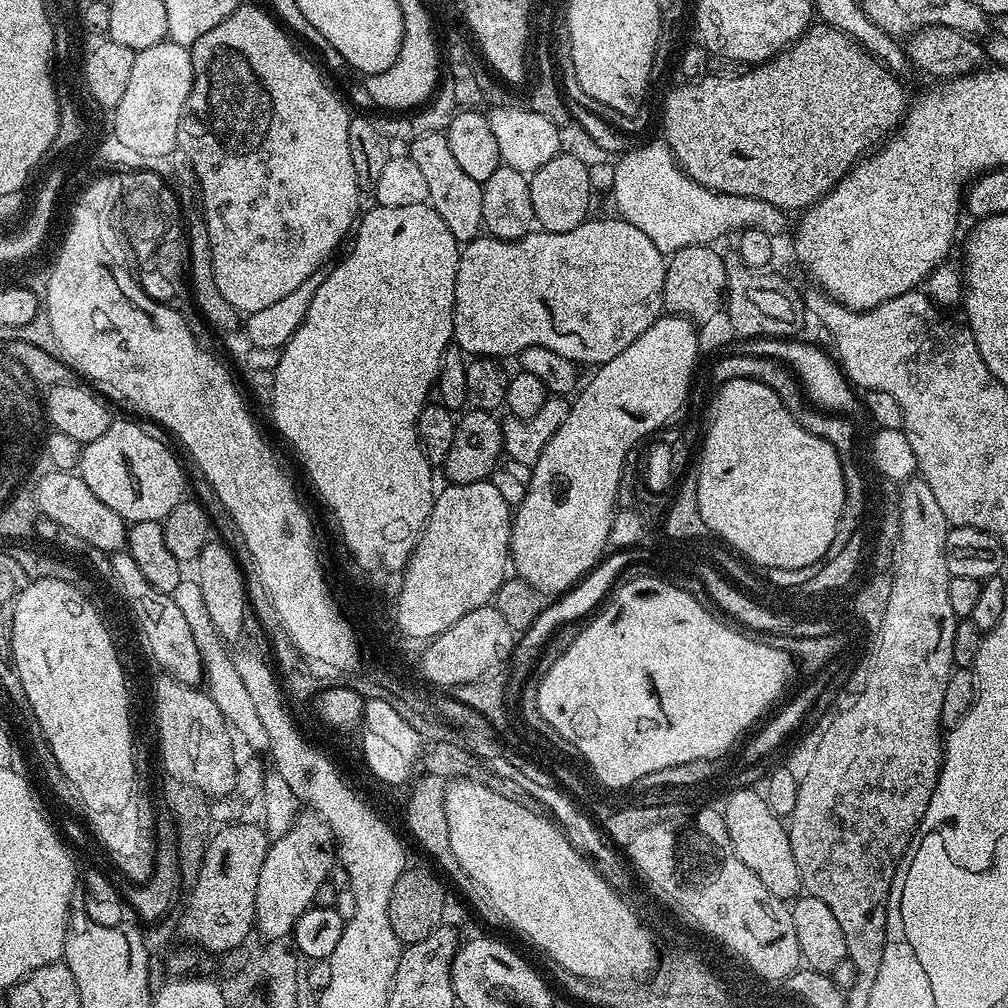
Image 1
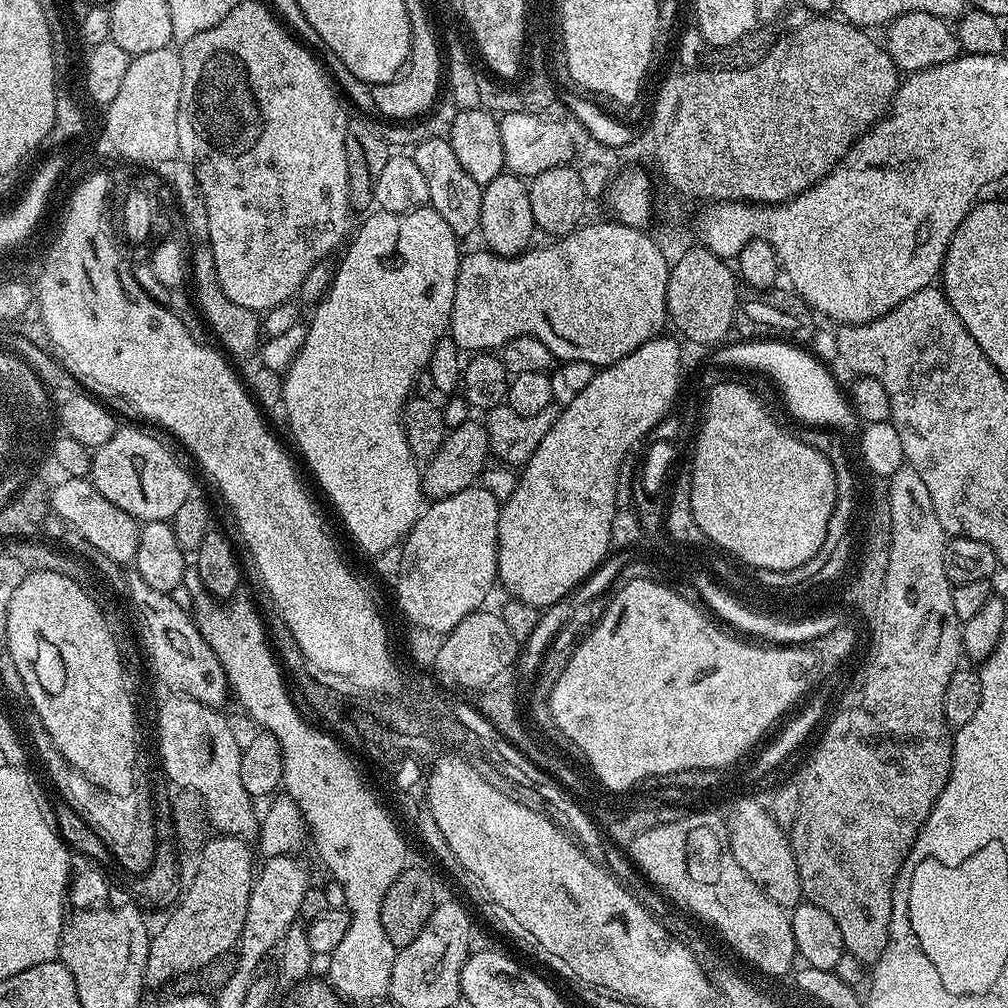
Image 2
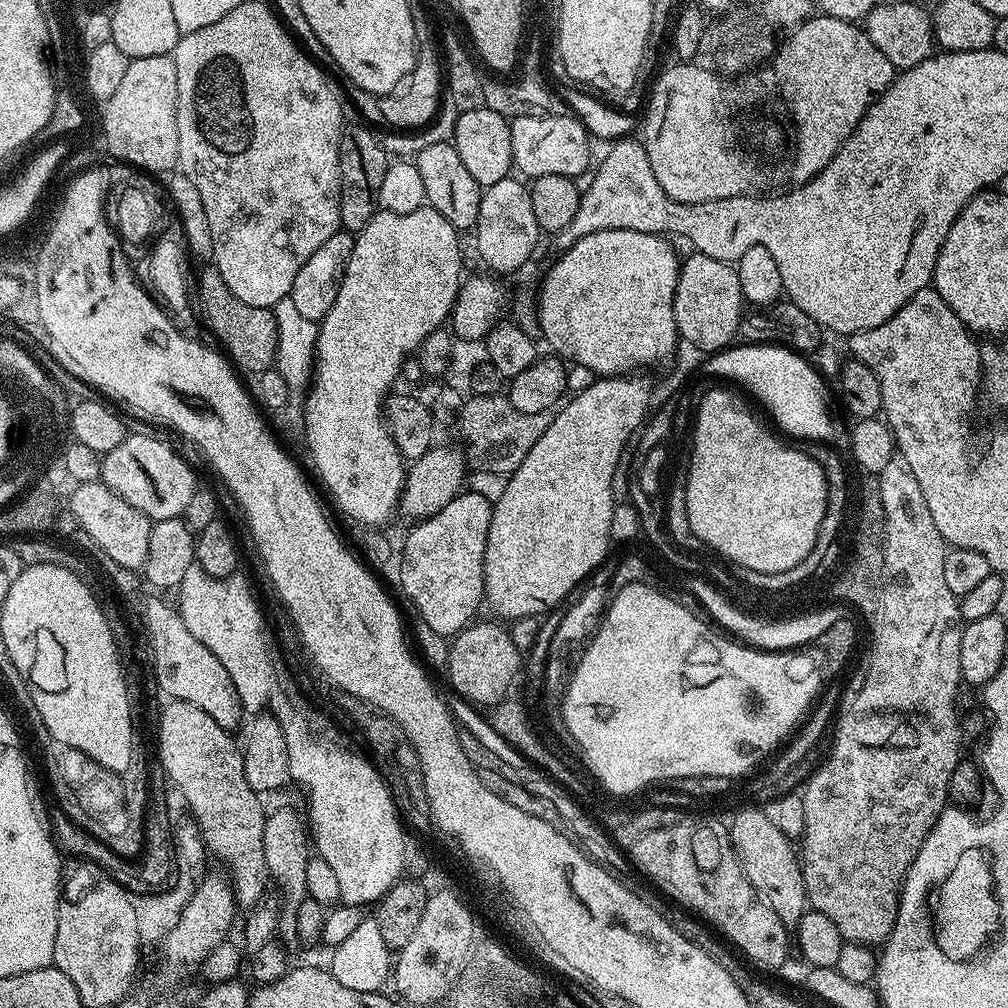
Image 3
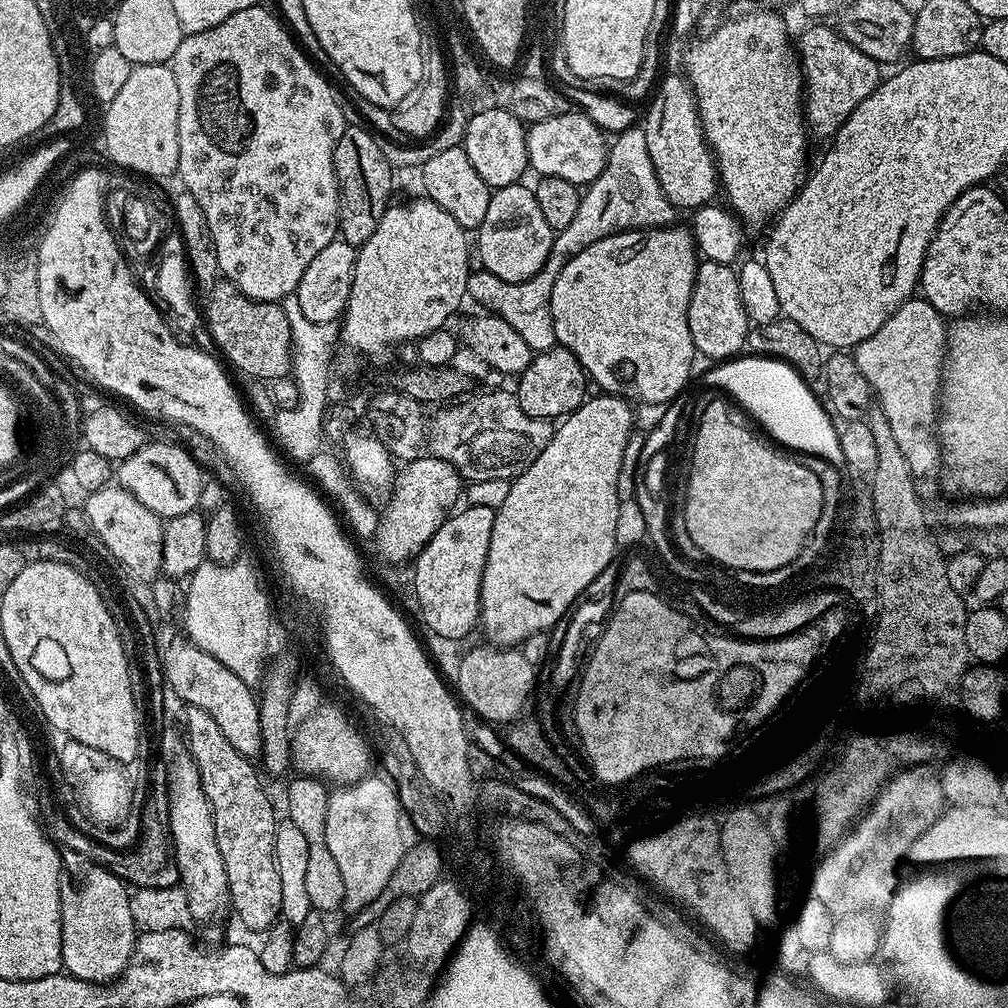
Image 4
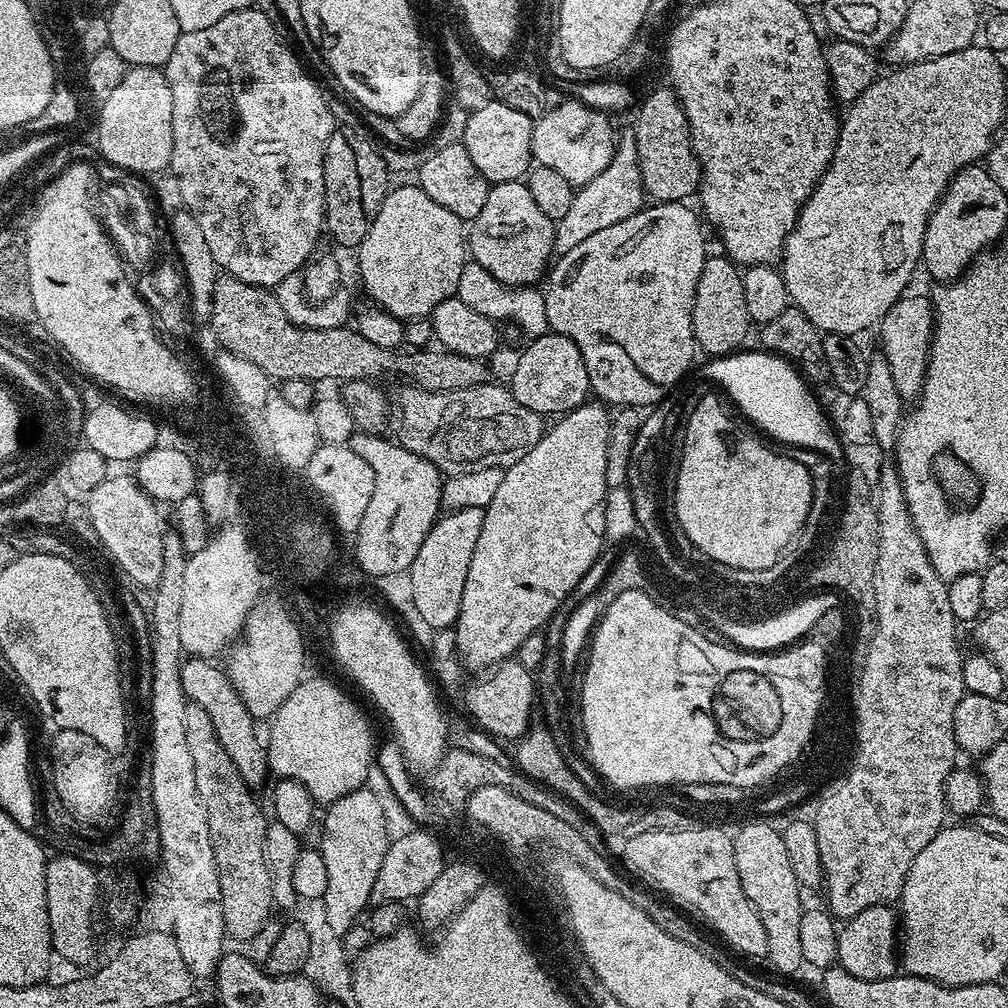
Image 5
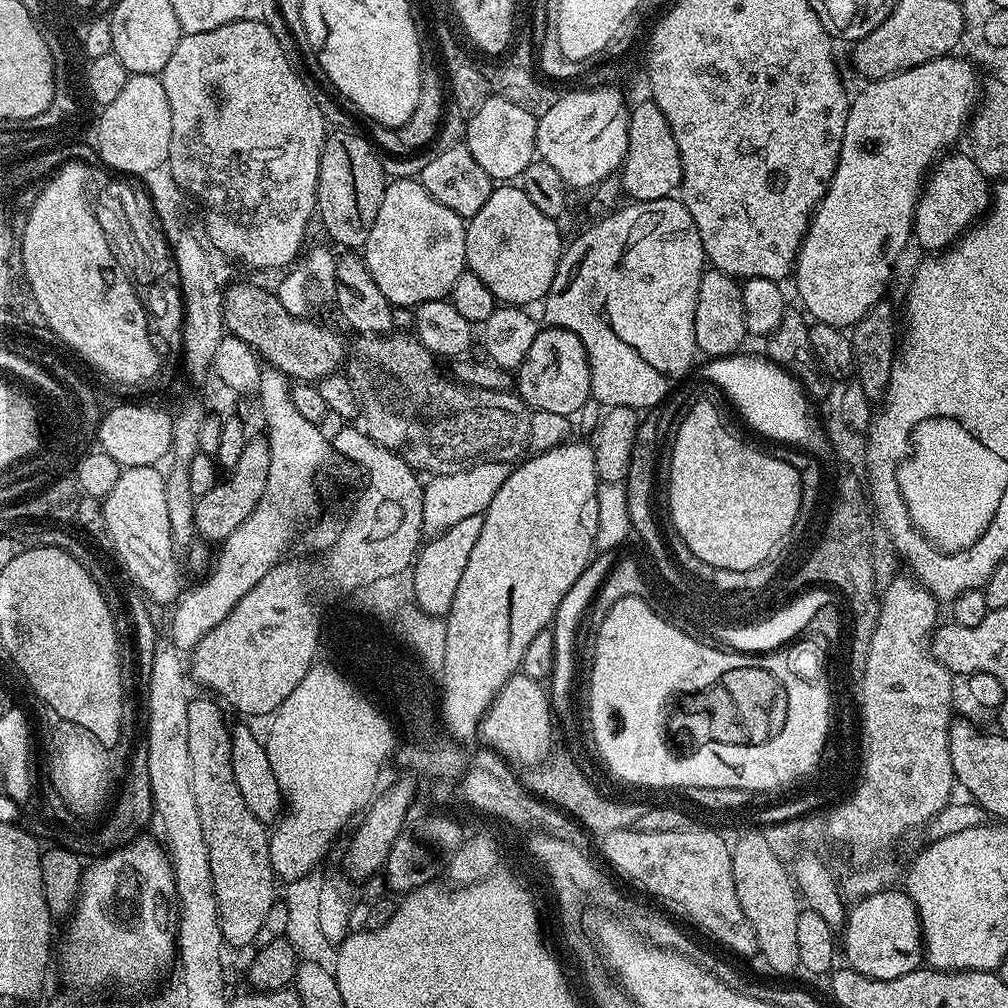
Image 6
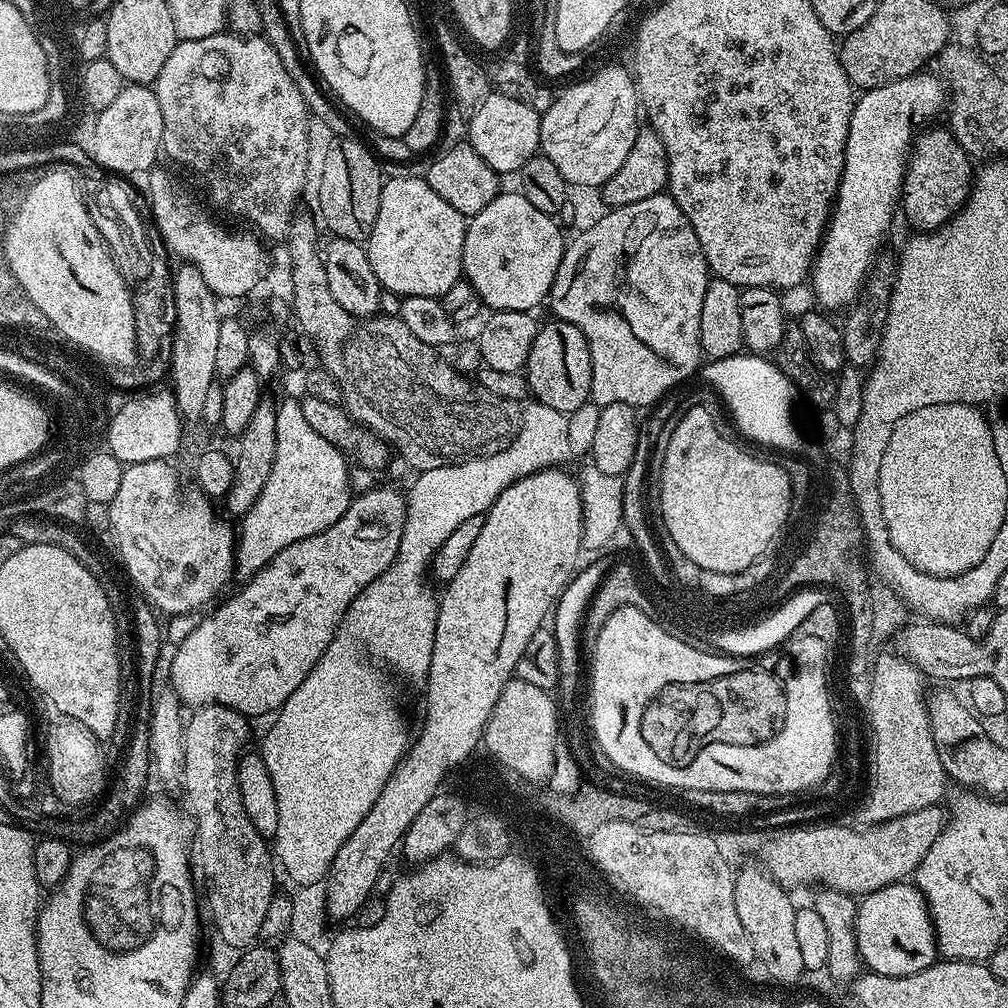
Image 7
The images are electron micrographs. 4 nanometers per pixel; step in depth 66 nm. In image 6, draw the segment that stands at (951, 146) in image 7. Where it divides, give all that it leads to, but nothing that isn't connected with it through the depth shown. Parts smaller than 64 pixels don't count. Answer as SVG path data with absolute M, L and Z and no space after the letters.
M952 155L937 160L929 171L920 190L920 201L916 203L916 216L912 219L915 243L920 243L928 254L940 254L951 248L990 208L989 177L978 170L971 155Z

